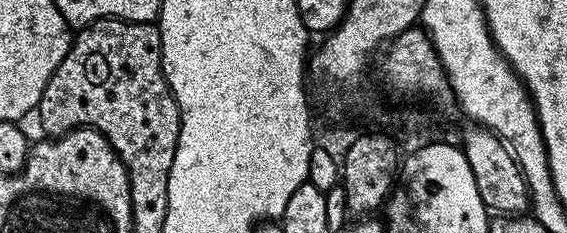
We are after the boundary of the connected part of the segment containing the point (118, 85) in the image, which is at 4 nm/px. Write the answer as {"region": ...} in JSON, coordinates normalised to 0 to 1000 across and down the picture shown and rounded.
{"region":[[[168,86],[160,103],[152,103],[141,124],[143,137],[127,159],[122,223],[108,262],[104,283],[90,322],[86,348],[79,361],[79,382],[72,408],[72,433],[65,442],[62,468],[63,494],[72,494],[72,532],[83,575],[108,575],[116,558],[127,558],[138,541],[155,541],[171,554],[183,584],[187,609],[199,635],[206,670],[220,717],[228,755],[228,798],[236,845],[249,841],[249,876],[259,906],[279,906],[280,884],[291,871],[291,820],[295,815],[295,781],[298,777],[298,734],[302,730],[302,695],[309,678],[309,644],[312,639],[312,597],[316,592],[316,558],[319,554],[319,489],[312,476],[312,438],[305,425],[305,399],[298,386],[298,356],[291,343],[291,322],[284,296],[284,124],[275,99],[238,103],[231,86]]]}

